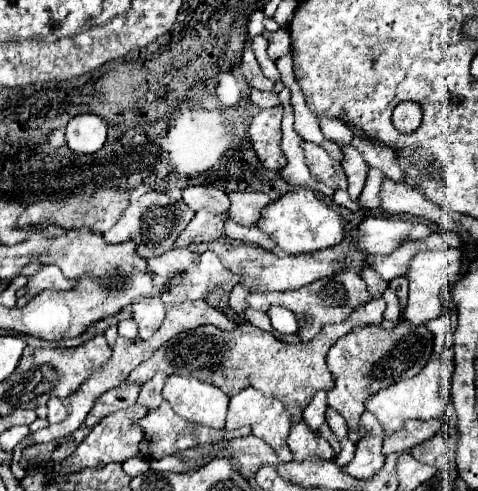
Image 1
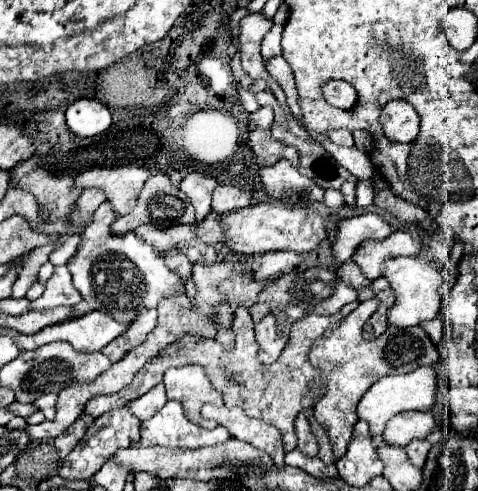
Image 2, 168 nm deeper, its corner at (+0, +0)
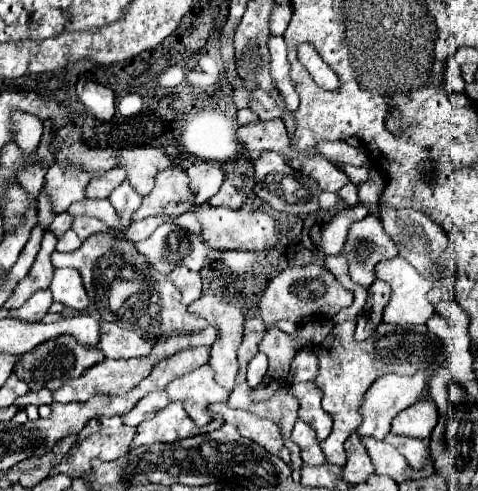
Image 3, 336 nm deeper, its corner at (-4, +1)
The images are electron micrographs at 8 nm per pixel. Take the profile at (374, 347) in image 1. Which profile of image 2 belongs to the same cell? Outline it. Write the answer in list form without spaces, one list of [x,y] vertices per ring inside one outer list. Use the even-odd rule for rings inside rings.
[[[378,298],[360,302],[360,306],[344,320],[344,324],[336,326],[332,332],[324,334],[310,350],[312,352],[310,362],[324,370],[324,376],[328,382],[326,394],[314,406],[314,416],[328,430],[330,442],[332,442],[338,458],[346,452],[350,438],[352,438],[354,424],[358,422],[356,406],[358,406],[360,398],[366,394],[366,390],[376,380],[380,380],[382,376],[388,376],[388,374],[408,374],[420,366],[430,366],[438,360],[438,350],[436,350],[434,342],[420,326],[412,326],[412,328],[404,328],[404,330],[396,328],[396,326],[388,326],[382,336],[378,336],[374,340],[366,340],[362,336],[362,332],[364,332],[362,328],[366,324],[366,320],[372,316],[372,312],[376,310],[376,302],[378,302]]]

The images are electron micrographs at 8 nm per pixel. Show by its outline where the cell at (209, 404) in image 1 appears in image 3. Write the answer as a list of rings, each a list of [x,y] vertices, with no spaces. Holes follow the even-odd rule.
[[[202,365],[196,371],[174,379],[166,387],[170,401],[182,401],[186,413],[196,425],[208,425],[212,419],[206,413],[210,403],[226,401],[228,391],[214,381],[214,371],[210,365]]]

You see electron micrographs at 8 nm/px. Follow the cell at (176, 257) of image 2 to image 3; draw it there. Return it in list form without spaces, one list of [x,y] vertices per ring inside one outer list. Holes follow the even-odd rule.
[[[176,267],[168,277],[180,289],[182,303],[184,305],[190,305],[192,301],[196,301],[200,297],[202,281],[200,281],[200,275],[198,273],[194,273],[194,271],[186,269],[186,267]]]

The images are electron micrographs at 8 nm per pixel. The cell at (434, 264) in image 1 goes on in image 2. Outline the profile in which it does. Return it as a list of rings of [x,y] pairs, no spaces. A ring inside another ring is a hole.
[[[394,258],[384,264],[382,274],[392,290],[396,292],[396,304],[388,310],[388,322],[396,328],[410,328],[422,320],[432,320],[440,314],[440,290],[444,286],[442,270],[430,262],[420,262],[418,258]]]

